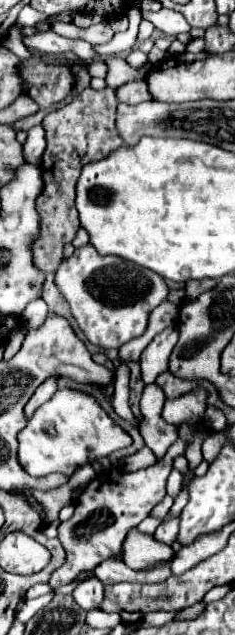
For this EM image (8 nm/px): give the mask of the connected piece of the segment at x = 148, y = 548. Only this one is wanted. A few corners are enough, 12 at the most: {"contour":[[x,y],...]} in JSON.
{"contour":[[131,529],[123,563],[135,571],[167,561],[173,549]]}

